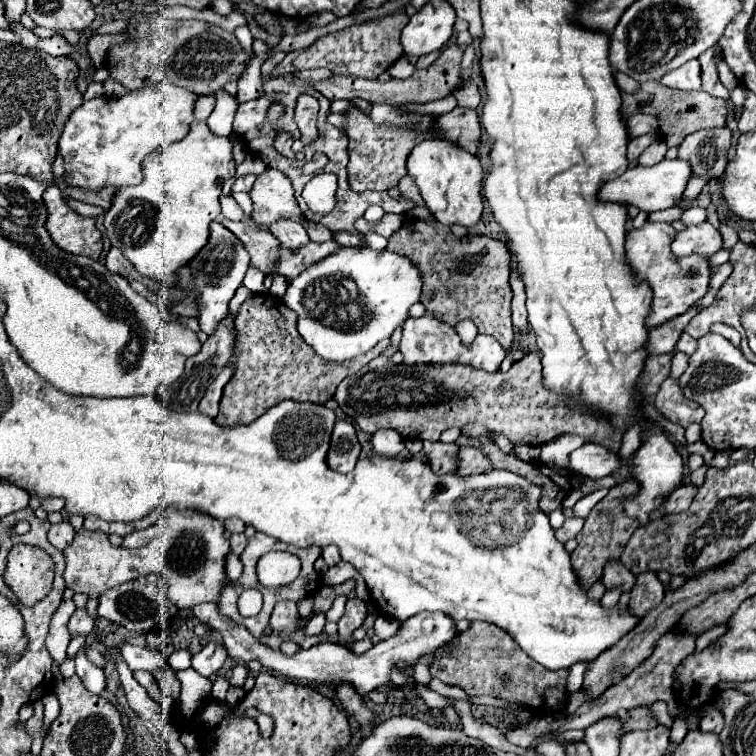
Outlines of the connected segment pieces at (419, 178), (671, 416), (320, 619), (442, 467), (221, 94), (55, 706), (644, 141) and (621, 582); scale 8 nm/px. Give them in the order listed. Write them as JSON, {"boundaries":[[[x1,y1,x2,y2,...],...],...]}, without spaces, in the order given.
{"boundaries":[[[427,139,413,147,407,159,407,173,415,179,421,197,431,215,441,225,463,225,471,227,481,219,483,213,483,167,475,155,465,151,453,141]],[[665,379,661,383,655,397,655,407,665,419,681,427,687,427,689,423,699,423,705,415,705,411,695,401,687,401,683,397,675,379]],[[320,613,315,615,307,626,303,629,305,636,313,636,321,633,326,623,325,615]],[[423,441,423,451,429,457,431,469,439,475,457,473,457,453,459,447,455,443,441,443,441,441]],[[223,89,217,91,215,97,217,97,217,105,215,105,211,117,207,119,207,125,213,135,227,137,231,133,231,123,233,123,233,117,235,117,239,103,235,101,235,97,227,95]],[[53,693,45,695,43,699,43,705,45,705,45,717,43,717,43,733,47,735,49,733,49,723,53,723,57,719,57,713,59,713,59,701]],[[641,135,637,139,631,139,627,145,627,159,637,161,637,157,645,151,645,147,649,147,653,141,657,141,657,135]],[[613,559,609,565,605,565,601,581,603,581,605,587,619,585,623,591,629,591,633,587,633,583,635,583,635,575,629,569,625,569,625,565,621,565,619,561]]]}

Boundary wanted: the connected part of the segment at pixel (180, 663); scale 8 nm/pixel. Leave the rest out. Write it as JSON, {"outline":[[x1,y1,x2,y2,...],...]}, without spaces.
{"outline":[[185,649,175,651,175,653,169,657,169,665,171,665,175,671,183,671,183,669,191,667,191,655,189,655,189,651,185,651]]}

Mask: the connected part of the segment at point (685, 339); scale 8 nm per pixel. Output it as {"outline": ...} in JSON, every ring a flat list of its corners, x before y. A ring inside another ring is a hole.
{"outline":[[683,333,681,339,677,341,677,347,675,349,681,351,681,353,685,353,685,355,693,355,695,349,697,349,697,341,693,337,689,337,687,333]]}

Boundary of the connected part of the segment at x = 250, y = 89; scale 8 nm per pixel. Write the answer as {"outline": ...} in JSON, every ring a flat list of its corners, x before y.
{"outline":[[253,57,245,75,237,81,237,101,243,103,243,101,249,101,249,99,255,99,263,85,261,85,261,63,265,59,263,57]]}

